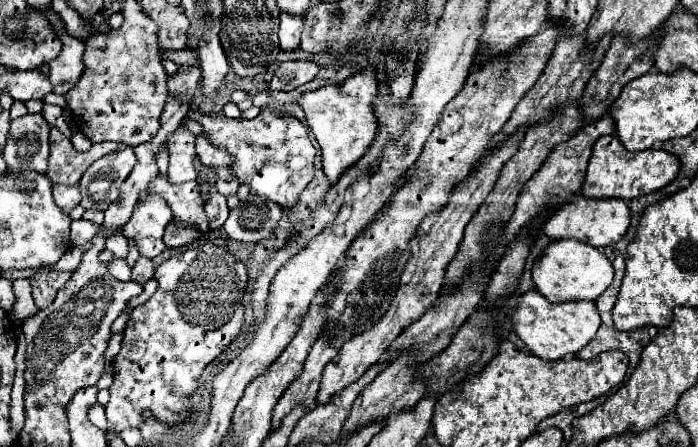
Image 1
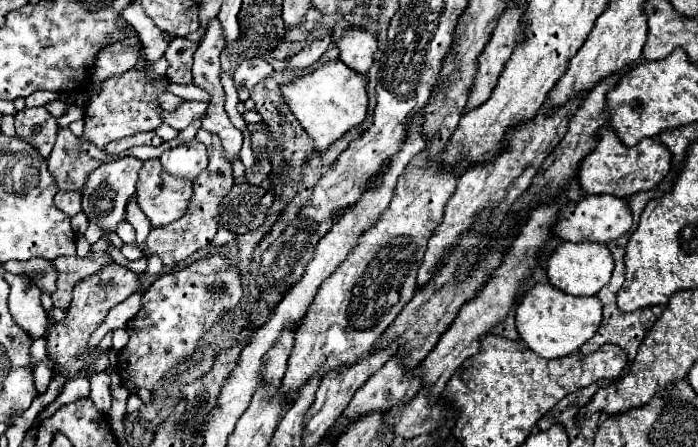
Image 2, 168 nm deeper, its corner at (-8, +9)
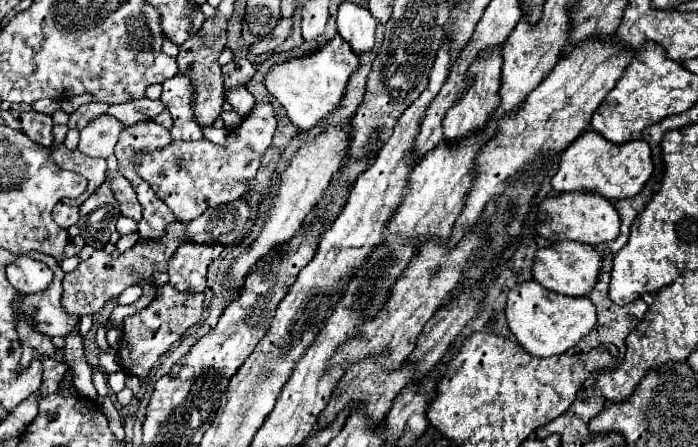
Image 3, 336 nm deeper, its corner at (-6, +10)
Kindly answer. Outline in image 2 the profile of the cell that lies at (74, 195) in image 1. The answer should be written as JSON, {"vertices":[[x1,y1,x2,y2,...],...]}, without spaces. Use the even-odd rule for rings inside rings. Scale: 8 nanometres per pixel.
{"vertices":[[59,191,59,193,55,195,53,203,55,203,55,207,57,207,59,211,63,211,63,213,69,215,69,217,73,217,73,215,77,215,77,213,81,211,81,193,75,193,75,191,63,193,63,191]]}

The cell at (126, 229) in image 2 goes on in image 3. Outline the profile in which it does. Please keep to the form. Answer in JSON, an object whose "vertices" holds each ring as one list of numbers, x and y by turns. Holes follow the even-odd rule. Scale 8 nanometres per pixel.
{"vertices":[[119,216,119,220,117,220,117,232,119,232,121,236,133,234,133,232,137,232,137,222,135,222,135,220,129,220,129,218,125,218,125,216]]}

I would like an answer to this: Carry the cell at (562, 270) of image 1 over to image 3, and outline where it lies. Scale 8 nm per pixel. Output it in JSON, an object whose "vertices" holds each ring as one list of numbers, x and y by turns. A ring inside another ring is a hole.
{"vertices":[[567,240,567,242,557,242,549,248,543,248,535,254,533,280,537,280,541,286,557,294,587,296,591,288,595,288,601,268,603,268,603,256,593,246,585,246,581,242]]}

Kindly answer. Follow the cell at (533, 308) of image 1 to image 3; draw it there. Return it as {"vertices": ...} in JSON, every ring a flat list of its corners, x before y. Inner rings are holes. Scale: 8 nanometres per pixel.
{"vertices":[[535,280,523,282,509,292,505,316,507,326,515,334,517,342,525,348,525,352,537,358,565,354,569,348,577,346,577,342,585,338,597,324,597,310,589,298,569,298,555,294]]}

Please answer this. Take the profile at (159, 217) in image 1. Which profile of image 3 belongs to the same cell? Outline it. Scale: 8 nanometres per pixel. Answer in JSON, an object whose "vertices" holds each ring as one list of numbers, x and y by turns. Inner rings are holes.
{"vertices":[[257,102,243,122,229,130,225,148,205,138,197,142,171,142,163,150,135,156,139,176,149,182,151,190,169,206,177,220,191,222,211,206,241,198,253,186,261,158,271,146,275,126,277,120,271,104]]}

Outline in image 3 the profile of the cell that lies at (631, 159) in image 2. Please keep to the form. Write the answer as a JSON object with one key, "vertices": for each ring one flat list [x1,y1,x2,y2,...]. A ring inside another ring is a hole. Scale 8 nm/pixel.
{"vertices":[[587,130,561,154,557,174,551,178,551,186,557,192,589,192,601,194,607,200,623,200,641,192,645,182,653,174,651,148,645,140,631,140,627,144,609,144,601,134]]}

